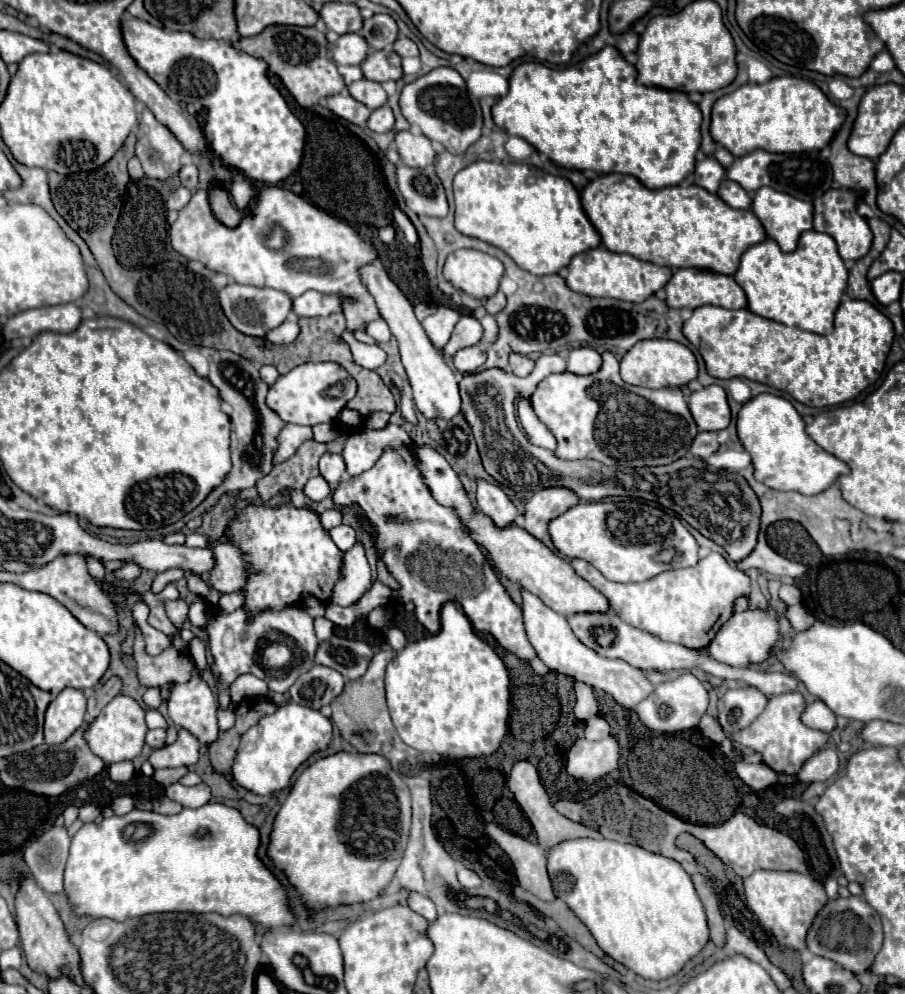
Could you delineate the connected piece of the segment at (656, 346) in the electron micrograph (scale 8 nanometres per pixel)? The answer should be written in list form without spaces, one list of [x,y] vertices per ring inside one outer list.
[[[644,339],[638,341],[620,361],[620,375],[630,385],[660,389],[660,387],[682,387],[688,385],[698,375],[698,363],[694,353],[670,339]]]

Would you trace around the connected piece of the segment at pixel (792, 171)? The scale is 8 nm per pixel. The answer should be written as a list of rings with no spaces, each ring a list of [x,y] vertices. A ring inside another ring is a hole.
[[[756,149],[748,155],[738,157],[726,171],[730,181],[736,181],[742,185],[748,193],[754,193],[756,189],[768,185],[782,193],[792,193],[794,197],[800,197],[804,201],[814,201],[816,197],[824,195],[832,187],[832,169],[826,159],[822,159],[818,153],[800,153],[800,155],[778,155],[768,153],[762,149]]]

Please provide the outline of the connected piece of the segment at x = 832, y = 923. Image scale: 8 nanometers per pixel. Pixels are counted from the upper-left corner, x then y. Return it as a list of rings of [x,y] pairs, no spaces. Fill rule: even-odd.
[[[848,897],[838,901],[828,901],[824,909],[816,915],[808,931],[808,951],[826,959],[844,965],[844,969],[860,975],[868,971],[872,957],[880,951],[882,945],[882,921],[880,915],[868,905],[864,897]]]

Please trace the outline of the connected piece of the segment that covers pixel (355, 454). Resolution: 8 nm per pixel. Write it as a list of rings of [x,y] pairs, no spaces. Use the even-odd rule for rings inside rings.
[[[388,423],[384,429],[364,429],[362,433],[348,435],[342,457],[346,461],[346,469],[350,475],[360,475],[368,471],[380,457],[386,447],[410,445],[410,435],[394,423]]]

